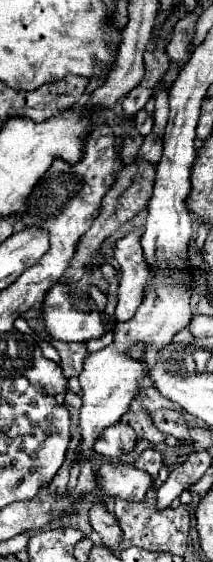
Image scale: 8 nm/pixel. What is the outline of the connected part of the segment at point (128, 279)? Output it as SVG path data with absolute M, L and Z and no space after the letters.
M133 231L127 237L117 241L115 247L115 259L121 265L121 277L119 277L119 291L117 291L117 309L115 317L117 321L129 321L137 307L143 301L143 289L147 283L147 261L143 257L143 249L139 243L141 233Z

